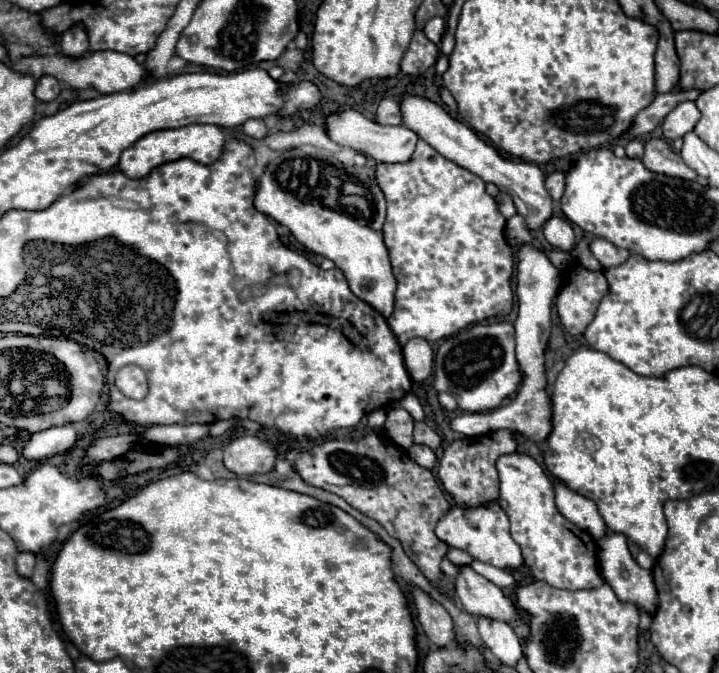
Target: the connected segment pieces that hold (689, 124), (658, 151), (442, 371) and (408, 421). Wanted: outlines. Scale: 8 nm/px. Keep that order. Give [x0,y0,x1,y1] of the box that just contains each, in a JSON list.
[[662,100,700,142],[642,138,696,180],[434,320,522,412],[384,408,414,450]]

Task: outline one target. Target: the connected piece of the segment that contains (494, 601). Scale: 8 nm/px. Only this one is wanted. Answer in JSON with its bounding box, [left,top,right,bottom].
[454,566,520,626]

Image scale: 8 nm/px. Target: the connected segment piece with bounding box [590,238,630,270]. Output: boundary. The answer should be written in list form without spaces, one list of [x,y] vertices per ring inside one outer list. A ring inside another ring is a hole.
[[[596,238],[590,244],[590,250],[598,258],[602,270],[614,268],[614,264],[622,264],[622,260],[628,260],[628,256],[630,256],[628,250],[610,244],[610,240],[606,240],[606,238]]]

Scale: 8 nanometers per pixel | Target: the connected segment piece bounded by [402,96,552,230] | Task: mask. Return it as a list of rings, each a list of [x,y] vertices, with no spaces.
[[[404,96],[402,98],[402,116],[404,116],[404,124],[410,130],[418,132],[418,136],[424,138],[442,156],[446,156],[454,164],[474,172],[484,182],[496,184],[502,192],[508,192],[516,204],[518,214],[522,214],[526,218],[526,224],[530,230],[536,230],[552,216],[552,198],[546,192],[542,170],[536,164],[500,156],[500,152],[496,148],[492,148],[490,144],[486,144],[472,128],[454,120],[444,108],[440,108],[438,104],[434,104],[430,100],[416,98],[416,96]]]

